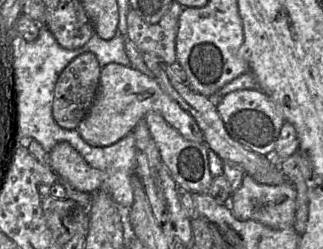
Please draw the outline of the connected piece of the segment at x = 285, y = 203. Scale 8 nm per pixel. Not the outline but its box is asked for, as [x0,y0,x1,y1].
[229,174,296,229]

